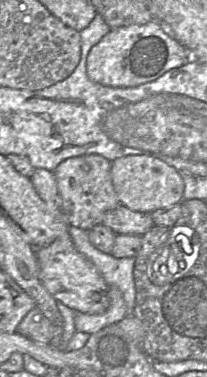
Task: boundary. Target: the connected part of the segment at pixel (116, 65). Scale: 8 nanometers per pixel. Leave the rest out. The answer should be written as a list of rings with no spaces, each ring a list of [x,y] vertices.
[[[151,21],[110,31],[89,51],[86,59],[88,78],[109,87],[135,87],[152,82],[165,72],[190,61],[186,48],[160,23]]]

